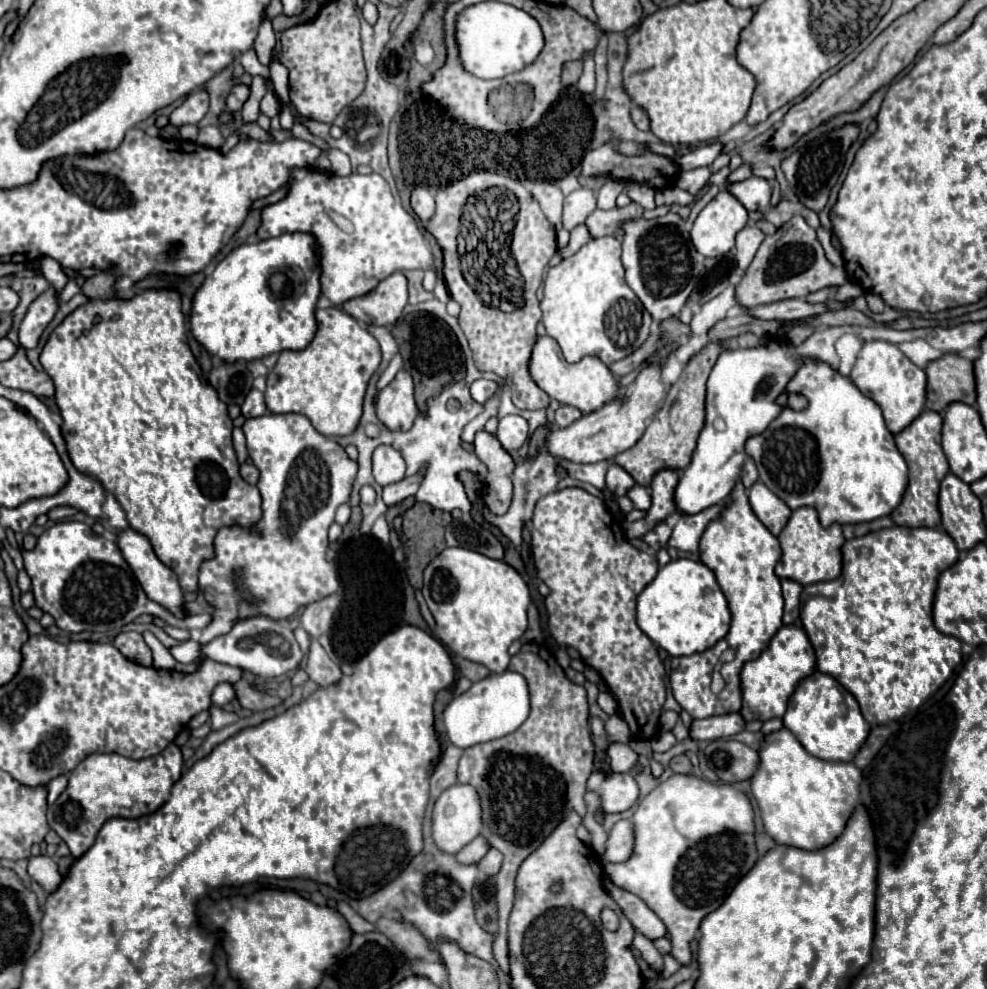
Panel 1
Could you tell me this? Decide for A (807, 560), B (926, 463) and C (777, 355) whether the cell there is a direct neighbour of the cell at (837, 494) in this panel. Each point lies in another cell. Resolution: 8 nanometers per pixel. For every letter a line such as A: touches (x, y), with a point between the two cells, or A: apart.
A: touches (818, 516)
B: touches (907, 468)
C: touches (777, 404)

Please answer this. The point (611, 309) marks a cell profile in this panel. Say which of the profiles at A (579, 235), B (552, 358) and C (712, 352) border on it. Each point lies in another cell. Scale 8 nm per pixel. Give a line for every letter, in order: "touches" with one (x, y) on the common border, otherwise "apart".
A: touches (579, 249)
B: touches (579, 359)
C: apart

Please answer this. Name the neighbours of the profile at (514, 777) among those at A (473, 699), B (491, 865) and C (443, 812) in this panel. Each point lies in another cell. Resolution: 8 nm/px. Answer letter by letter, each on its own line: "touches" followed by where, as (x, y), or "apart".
A: touches (521, 723)
B: touches (502, 858)
C: touches (478, 799)

